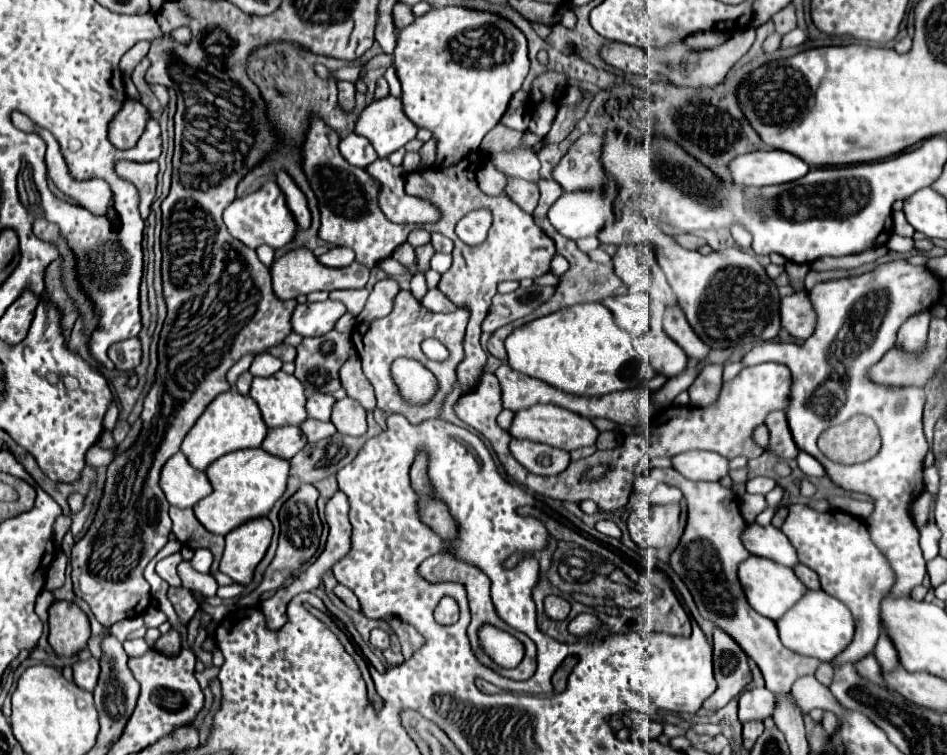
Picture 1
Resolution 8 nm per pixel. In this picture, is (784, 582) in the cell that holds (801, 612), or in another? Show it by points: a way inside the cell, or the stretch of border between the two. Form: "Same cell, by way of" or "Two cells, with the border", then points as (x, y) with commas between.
Two cells, with the border (776, 621), (782, 618), (783, 614), (786, 614), (787, 610), (790, 610), (791, 606), (794, 606), (808, 589)

